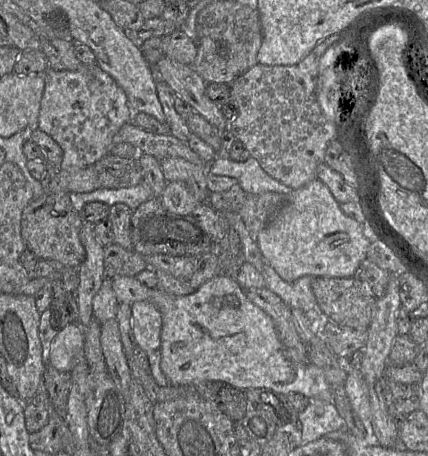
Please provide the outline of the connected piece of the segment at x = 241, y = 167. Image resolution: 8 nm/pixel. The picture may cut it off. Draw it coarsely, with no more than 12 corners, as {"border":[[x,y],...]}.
{"border":[[216,156],[214,175],[235,178],[246,193],[293,191],[267,174],[253,157]]}

